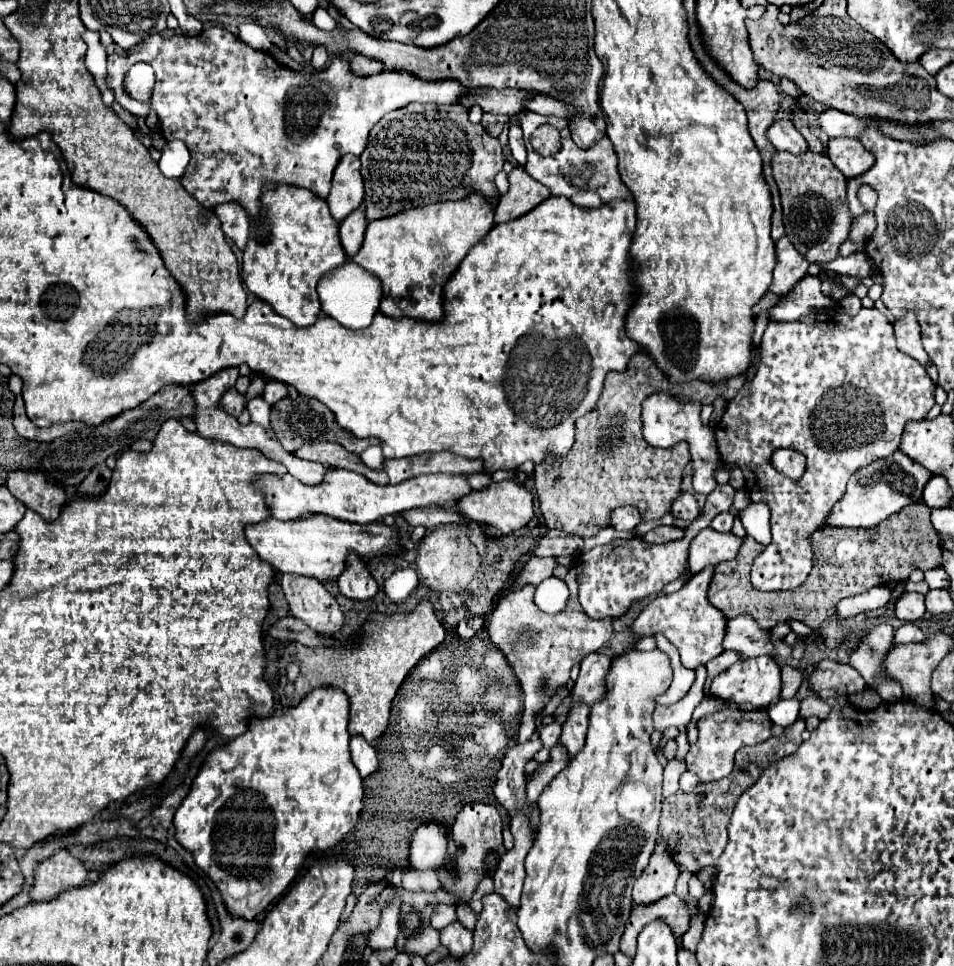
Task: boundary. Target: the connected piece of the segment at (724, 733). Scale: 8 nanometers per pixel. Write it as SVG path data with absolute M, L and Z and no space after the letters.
M727 702L727 708L719 714L707 714L697 722L699 738L695 744L689 746L689 752L685 756L687 770L693 772L699 782L715 782L719 778L725 778L731 774L731 768L735 766L735 752L743 746L755 746L773 736L773 724L767 716L767 710L755 710L755 712L741 712L735 702Z

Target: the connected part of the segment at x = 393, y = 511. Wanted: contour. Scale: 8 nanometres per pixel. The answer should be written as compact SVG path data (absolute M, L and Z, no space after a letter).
M329 470L323 476L321 484L307 486L297 482L293 476L285 474L283 478L275 476L263 476L259 480L259 486L263 488L265 500L271 508L273 518L277 520L299 520L313 514L325 514L331 518L339 518L345 522L355 524L369 524L377 522L385 516L397 516L409 508L417 506L457 506L461 498L473 492L473 488L467 482L467 476L453 476L453 474L423 474L419 478L411 478L401 484L387 484L377 486L363 478L361 474L355 474L351 470Z

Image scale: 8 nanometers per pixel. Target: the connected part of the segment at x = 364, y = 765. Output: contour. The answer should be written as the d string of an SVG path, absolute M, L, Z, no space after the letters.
M351 736L349 750L351 750L351 760L355 762L355 768L359 770L361 778L367 778L377 770L375 748L367 740L363 740L363 736Z

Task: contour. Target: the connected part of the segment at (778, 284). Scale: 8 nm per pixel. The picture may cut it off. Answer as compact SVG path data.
M783 236L777 244L775 244L775 254L777 254L777 264L773 270L773 282L771 282L771 290L773 294L787 294L799 278L805 276L809 262L795 250L795 246L789 242L787 236Z

